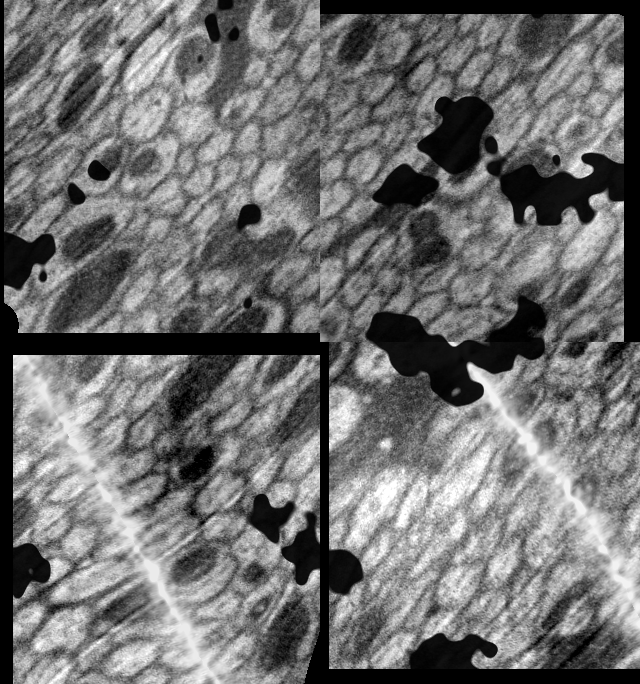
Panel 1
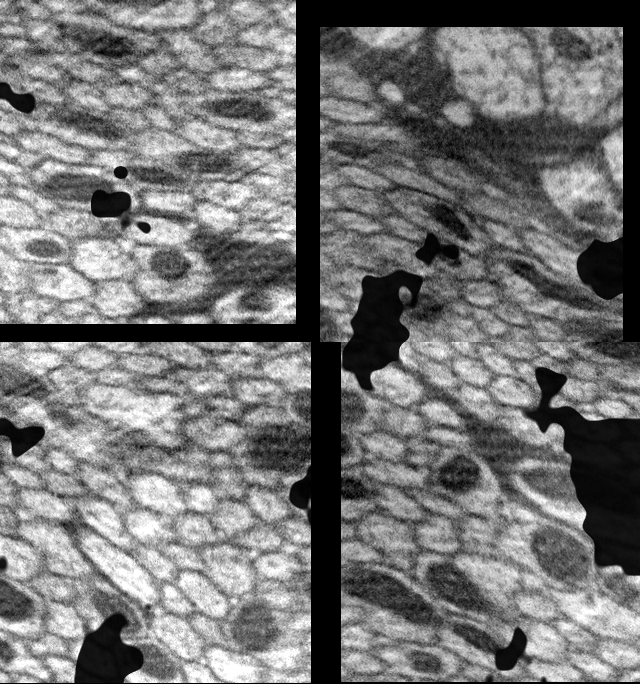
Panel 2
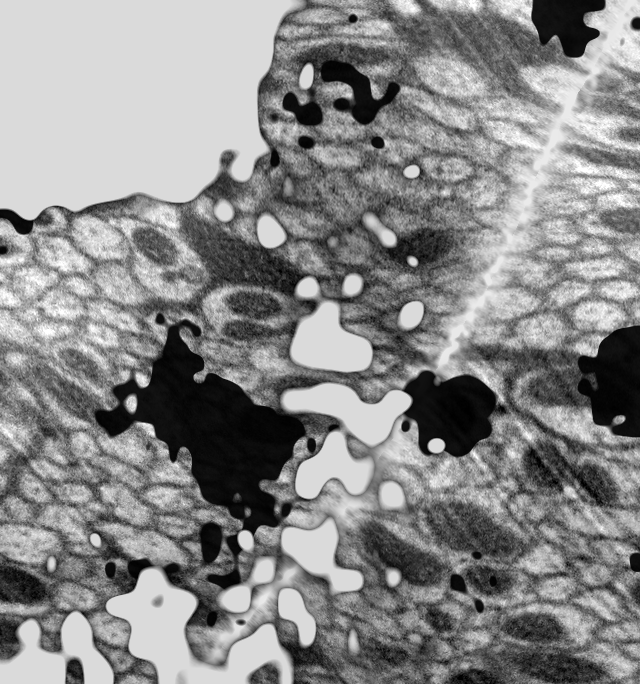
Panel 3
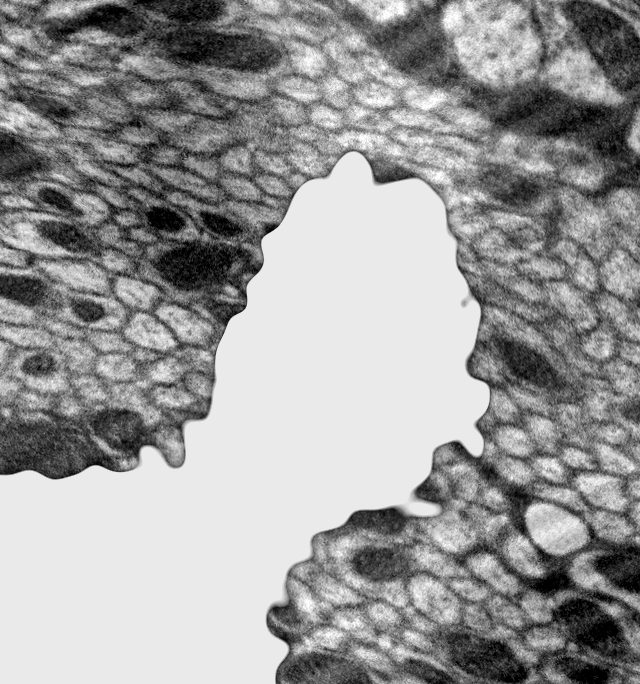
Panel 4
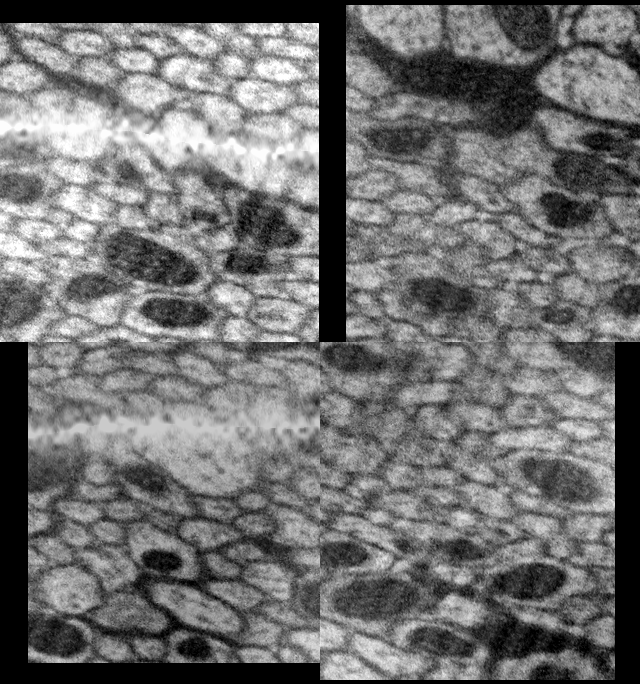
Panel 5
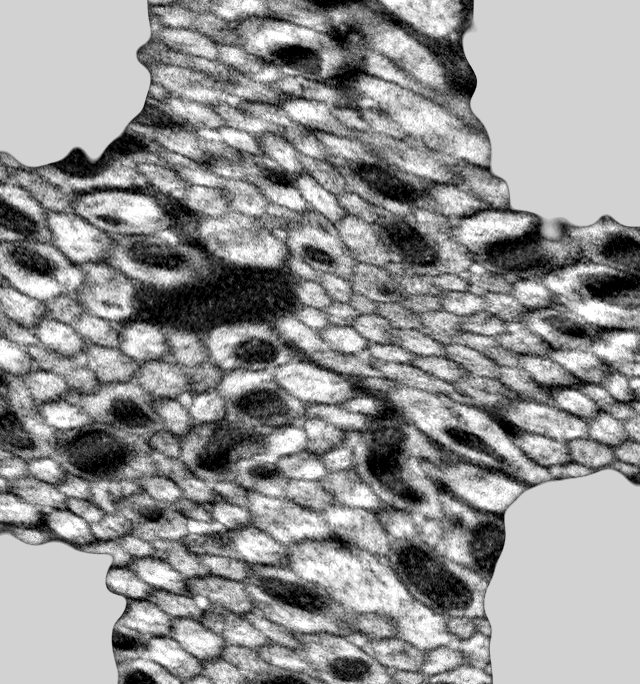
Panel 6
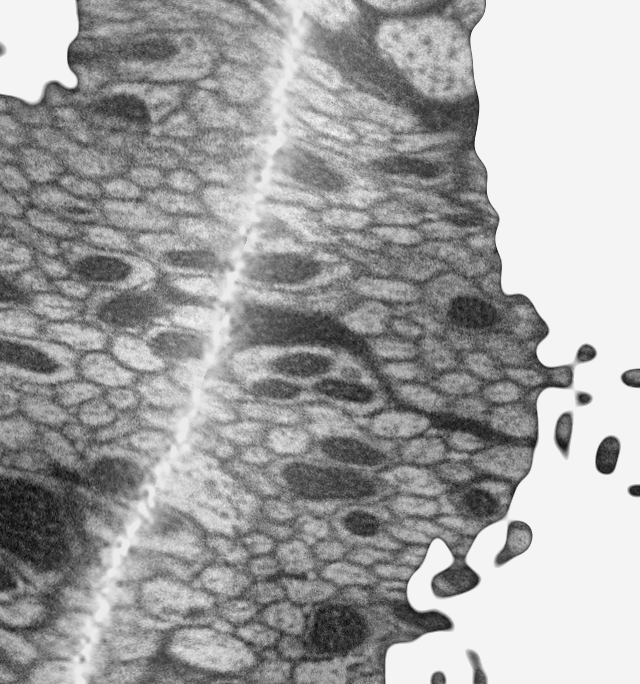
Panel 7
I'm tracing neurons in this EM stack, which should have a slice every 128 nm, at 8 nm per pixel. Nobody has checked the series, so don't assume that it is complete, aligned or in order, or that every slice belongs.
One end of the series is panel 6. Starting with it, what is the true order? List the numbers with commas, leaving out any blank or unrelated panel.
6, 1, 2, 3, 7, 5, 4

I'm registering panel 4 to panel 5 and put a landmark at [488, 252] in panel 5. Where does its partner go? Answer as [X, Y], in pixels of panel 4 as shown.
[560, 324]

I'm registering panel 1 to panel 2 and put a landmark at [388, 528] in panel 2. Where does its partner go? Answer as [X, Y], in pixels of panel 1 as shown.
[453, 315]

